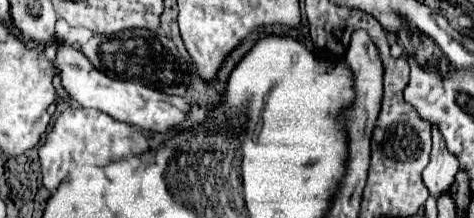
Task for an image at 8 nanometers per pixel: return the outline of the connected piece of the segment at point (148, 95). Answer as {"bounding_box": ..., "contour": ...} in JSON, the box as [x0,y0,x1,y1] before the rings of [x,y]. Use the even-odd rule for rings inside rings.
{"bounding_box":[54,44,190,132],"contour":[[[64,44],[56,50],[54,64],[62,78],[62,86],[74,100],[78,100],[86,108],[102,110],[118,122],[126,122],[130,126],[136,126],[136,128],[142,128],[148,132],[170,132],[170,130],[178,128],[184,122],[184,118],[190,114],[190,104],[184,98],[168,96],[164,92],[156,92],[156,90],[136,84],[136,82],[112,80],[106,74],[98,72],[84,58],[84,54],[80,50],[76,50],[68,44]]]}

